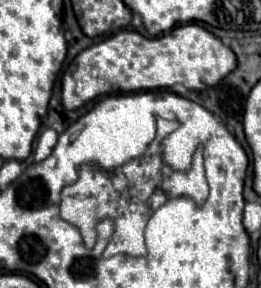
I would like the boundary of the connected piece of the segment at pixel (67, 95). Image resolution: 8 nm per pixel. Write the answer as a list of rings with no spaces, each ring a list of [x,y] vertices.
[[[195,22],[178,25],[157,38],[145,38],[135,30],[119,30],[75,56],[75,62],[61,76],[61,98],[67,110],[75,110],[99,94],[117,94],[121,90],[155,90],[171,88],[173,84],[183,84],[189,90],[205,90],[221,82],[235,66],[237,58],[233,50]]]

